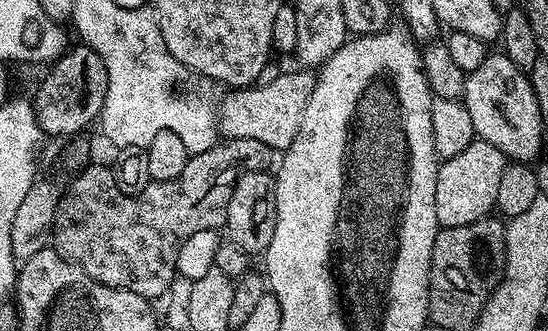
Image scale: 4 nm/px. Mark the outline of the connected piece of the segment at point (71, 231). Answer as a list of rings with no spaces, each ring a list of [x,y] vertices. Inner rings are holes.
[[[221,140],[207,152],[190,156],[187,168],[183,168],[175,180],[150,181],[149,186],[138,194],[119,192],[119,184],[115,184],[115,176],[108,165],[86,165],[78,173],[82,174],[69,187],[64,187],[53,221],[52,249],[59,251],[71,264],[83,268],[83,272],[99,284],[156,300],[160,294],[168,292],[173,278],[178,277],[177,257],[179,248],[183,248],[183,240],[195,236],[195,232],[220,231],[225,225],[227,204],[231,204],[231,192],[239,176],[256,170],[269,170],[272,158],[275,158],[275,151],[267,144],[259,144],[259,140]]]

